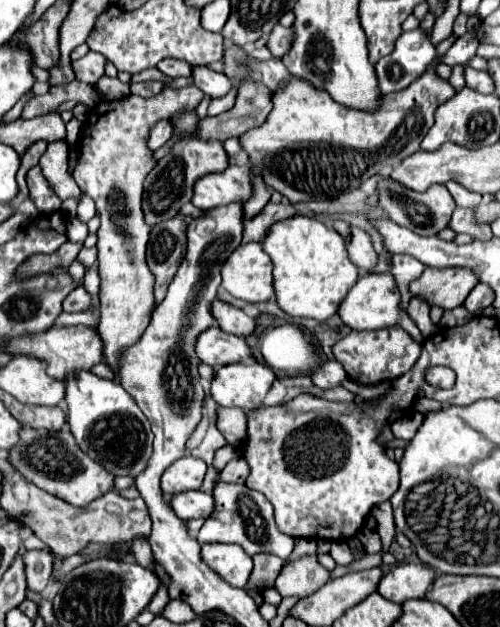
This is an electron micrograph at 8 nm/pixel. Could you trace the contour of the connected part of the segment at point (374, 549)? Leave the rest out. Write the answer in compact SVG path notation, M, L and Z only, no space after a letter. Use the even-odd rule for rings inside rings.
M363 528L363 530L357 534L357 538L361 540L361 544L363 544L363 548L367 550L367 554L377 554L377 552L383 550L383 542L381 542L379 534L373 532L373 530L369 530L369 528Z

